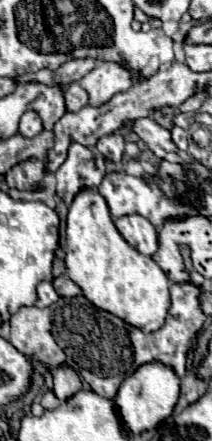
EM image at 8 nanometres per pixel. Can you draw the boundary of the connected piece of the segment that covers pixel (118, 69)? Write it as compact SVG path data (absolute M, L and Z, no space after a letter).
M96 62L94 70L80 80L80 86L90 94L90 104L100 106L114 94L128 90L134 82L136 78L128 66L120 66L118 62Z

